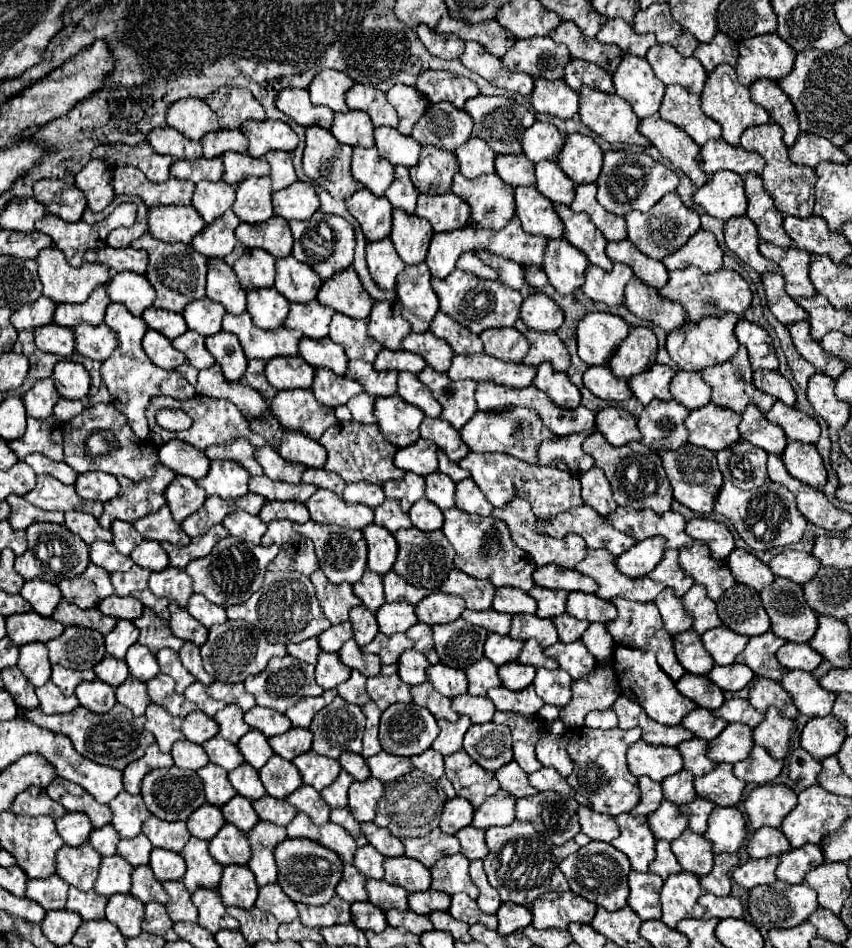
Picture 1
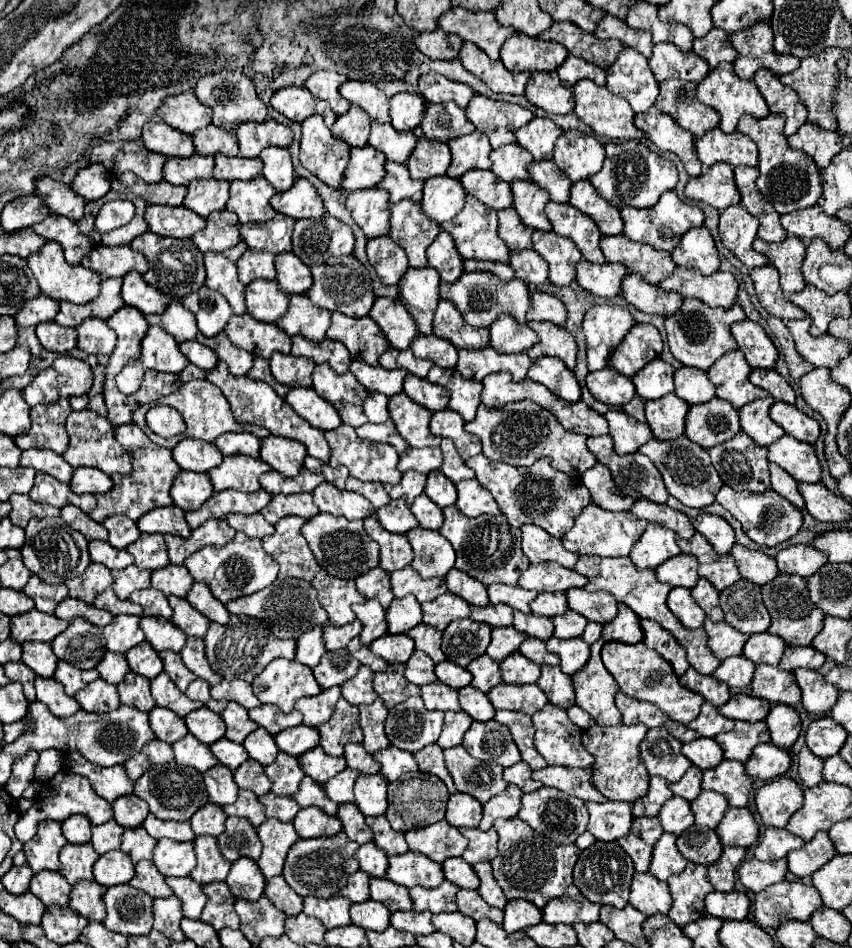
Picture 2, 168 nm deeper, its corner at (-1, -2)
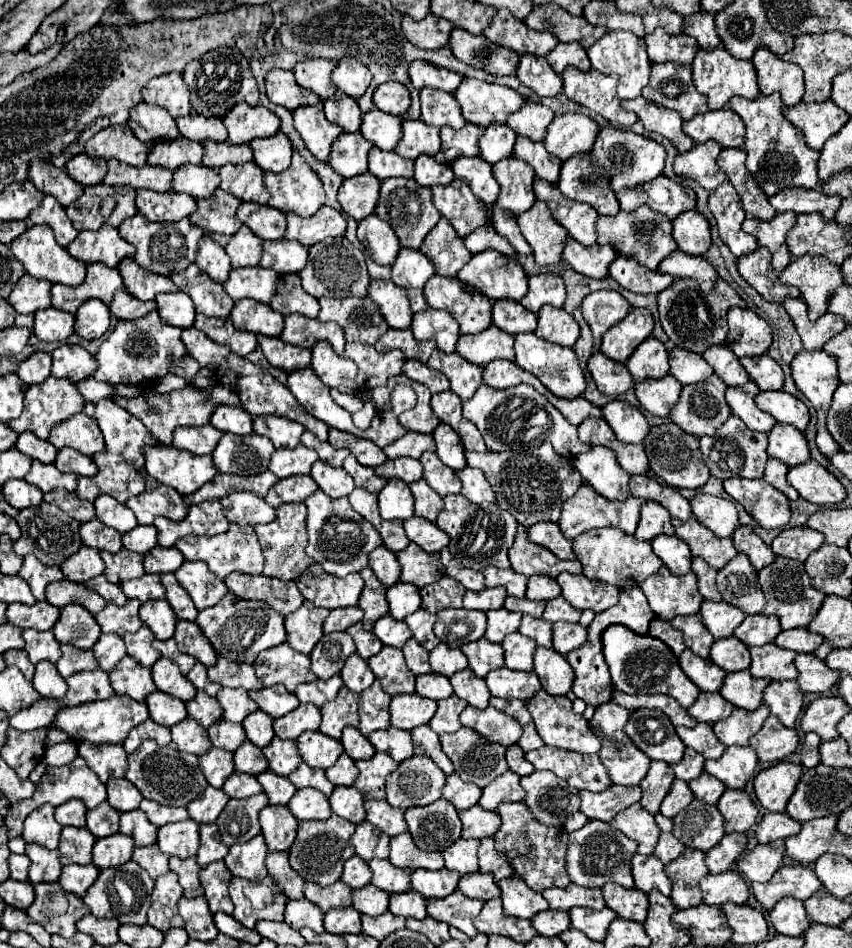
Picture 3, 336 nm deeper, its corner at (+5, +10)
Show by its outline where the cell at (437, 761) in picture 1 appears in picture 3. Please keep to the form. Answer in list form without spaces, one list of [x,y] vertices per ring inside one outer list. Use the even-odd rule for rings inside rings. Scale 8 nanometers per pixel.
[[[418,726],[418,728],[414,728],[412,730],[412,740],[414,740],[414,754],[430,756],[446,774],[454,772],[454,766],[452,766],[450,758],[446,758],[444,752],[442,752],[442,748],[440,748],[438,734],[430,726]]]

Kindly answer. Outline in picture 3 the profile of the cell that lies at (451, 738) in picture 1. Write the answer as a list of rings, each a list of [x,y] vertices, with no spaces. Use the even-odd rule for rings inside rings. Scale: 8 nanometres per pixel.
[[[452,694],[450,698],[438,700],[438,710],[434,714],[434,718],[430,720],[430,726],[434,728],[434,732],[444,734],[444,732],[456,732],[462,724],[460,724],[460,712],[466,708],[466,700],[458,698],[456,694]]]

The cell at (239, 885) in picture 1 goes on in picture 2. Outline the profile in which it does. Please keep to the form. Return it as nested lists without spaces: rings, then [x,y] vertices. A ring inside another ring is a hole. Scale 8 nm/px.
[[[240,858],[232,864],[232,870],[226,878],[228,888],[236,898],[256,902],[266,886],[266,878],[262,876],[258,864],[250,858]]]

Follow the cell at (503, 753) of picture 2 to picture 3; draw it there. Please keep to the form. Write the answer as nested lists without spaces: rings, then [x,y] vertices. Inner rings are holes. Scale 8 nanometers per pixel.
[[[466,706],[460,720],[462,720],[462,726],[468,726],[480,732],[488,740],[498,740],[498,744],[504,744],[504,746],[516,744],[518,738],[522,736],[522,728],[518,720],[496,710],[494,706],[488,706],[484,710]]]

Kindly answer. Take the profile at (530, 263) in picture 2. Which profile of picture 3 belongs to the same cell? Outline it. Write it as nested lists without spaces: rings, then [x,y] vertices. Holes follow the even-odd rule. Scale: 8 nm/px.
[[[506,158],[506,160],[500,160],[498,164],[492,166],[492,176],[496,178],[496,182],[498,182],[500,188],[502,188],[498,200],[496,200],[494,208],[492,208],[492,224],[494,224],[496,232],[498,232],[500,236],[504,236],[504,238],[516,248],[518,254],[530,254],[532,248],[526,244],[526,240],[524,240],[524,236],[522,236],[522,232],[520,232],[520,228],[518,228],[518,224],[516,224],[516,218],[518,218],[522,212],[526,212],[528,208],[532,208],[532,204],[536,202],[534,192],[532,192],[534,170],[532,170],[526,162],[518,160],[518,158]]]

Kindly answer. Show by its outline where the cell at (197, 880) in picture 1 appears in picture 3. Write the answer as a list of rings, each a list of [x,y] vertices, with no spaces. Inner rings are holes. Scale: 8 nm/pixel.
[[[206,824],[200,826],[200,848],[198,848],[198,864],[204,868],[212,862],[224,860],[224,856],[228,854],[228,846],[222,844],[220,840],[220,832],[216,824]]]

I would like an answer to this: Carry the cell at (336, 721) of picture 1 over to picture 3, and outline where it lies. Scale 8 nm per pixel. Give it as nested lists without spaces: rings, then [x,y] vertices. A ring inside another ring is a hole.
[[[346,686],[330,704],[322,706],[320,732],[340,740],[344,726],[358,726],[358,694],[350,692]]]

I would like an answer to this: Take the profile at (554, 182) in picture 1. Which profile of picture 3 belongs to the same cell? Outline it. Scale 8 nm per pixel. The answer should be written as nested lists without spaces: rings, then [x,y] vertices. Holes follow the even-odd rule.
[[[518,136],[516,144],[514,144],[514,156],[528,162],[534,168],[538,178],[556,184],[556,180],[560,176],[562,162],[556,156],[550,156],[550,152],[546,152],[544,142],[534,144],[532,140],[526,140],[524,136]]]

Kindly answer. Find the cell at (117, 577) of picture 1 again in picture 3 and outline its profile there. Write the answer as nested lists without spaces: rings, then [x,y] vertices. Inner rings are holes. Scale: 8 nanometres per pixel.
[[[122,548],[120,552],[112,554],[112,552],[100,552],[106,568],[104,568],[104,576],[114,582],[120,584],[122,580],[130,580],[130,578],[140,578],[144,576],[144,568],[142,568],[142,554],[130,552],[126,548]]]

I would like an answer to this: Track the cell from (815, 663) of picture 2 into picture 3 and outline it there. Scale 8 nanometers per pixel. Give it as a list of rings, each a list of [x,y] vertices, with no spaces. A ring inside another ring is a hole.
[[[794,628],[794,630],[782,630],[774,642],[786,650],[814,652],[824,642],[824,636],[810,632],[808,628]]]

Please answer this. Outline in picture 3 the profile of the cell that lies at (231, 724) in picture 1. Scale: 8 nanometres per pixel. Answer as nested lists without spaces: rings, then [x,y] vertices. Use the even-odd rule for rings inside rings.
[[[222,688],[218,692],[216,700],[224,708],[224,720],[228,720],[228,722],[242,722],[248,714],[258,710],[258,704],[254,704],[254,700],[250,700],[248,692],[242,688],[238,688],[238,690]]]

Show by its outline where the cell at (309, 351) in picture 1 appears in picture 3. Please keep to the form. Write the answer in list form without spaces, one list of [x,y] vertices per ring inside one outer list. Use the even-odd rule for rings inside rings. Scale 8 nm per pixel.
[[[298,314],[286,316],[286,326],[284,326],[280,338],[288,344],[296,344],[296,346],[304,346],[304,348],[312,348],[314,340],[324,338],[332,344],[336,354],[342,354],[344,344],[346,344],[344,332],[342,332],[342,328],[338,328],[338,324],[308,320],[306,316],[298,316]]]

